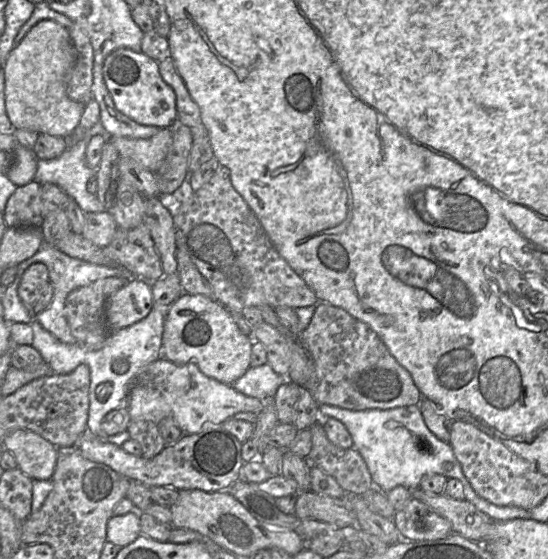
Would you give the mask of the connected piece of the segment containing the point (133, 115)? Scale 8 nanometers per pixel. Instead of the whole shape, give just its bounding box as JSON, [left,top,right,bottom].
[103,49,177,128]

